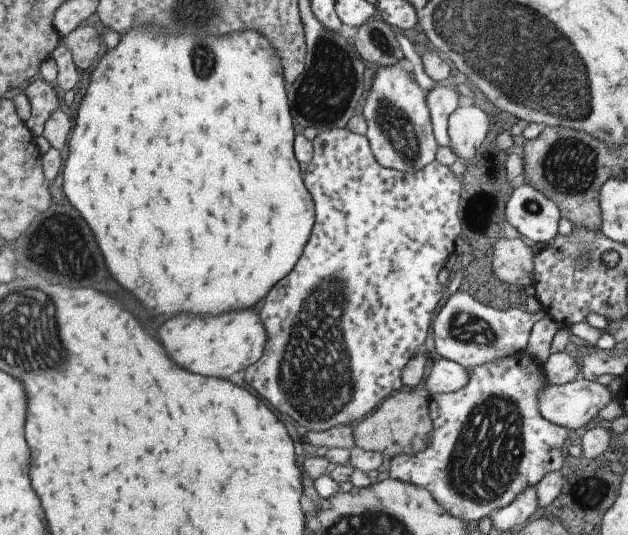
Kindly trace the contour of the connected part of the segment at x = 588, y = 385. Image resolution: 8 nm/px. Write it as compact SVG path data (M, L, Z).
M578 375L572 382L563 385L552 385L546 380L541 381L543 386L539 391L539 399L537 407L539 413L551 423L555 425L572 428L580 428L586 426L590 420L596 418L598 410L606 406L610 402L611 392L607 389L606 385L588 379L583 379Z

